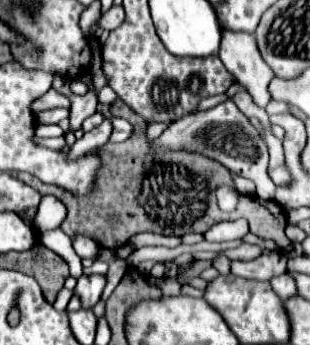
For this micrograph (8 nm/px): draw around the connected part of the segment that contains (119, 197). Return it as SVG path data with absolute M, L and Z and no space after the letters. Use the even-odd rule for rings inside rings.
M115 101L111 105L111 113L115 117L125 117L135 127L135 133L125 143L111 143L103 147L103 167L91 195L79 199L55 185L45 185L33 175L23 173L23 183L35 187L41 195L55 195L67 207L67 217L61 223L61 229L71 239L75 239L77 235L85 235L93 239L99 247L119 247L137 233L205 233L211 225L219 221L233 221L243 217L249 221L249 229L253 229L255 235L263 239L273 239L279 249L285 249L289 245L289 239L285 237L287 217L281 205L273 201L261 201L257 197L241 197L235 213L221 213L211 195L215 195L215 189L221 183L233 185L229 169L213 159L189 151L155 153L151 151L153 139L147 137L147 121L141 115L135 115L135 111L131 111L131 107L127 107L123 101ZM111 215L121 215L123 225L109 229L107 219Z

